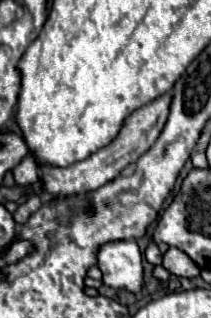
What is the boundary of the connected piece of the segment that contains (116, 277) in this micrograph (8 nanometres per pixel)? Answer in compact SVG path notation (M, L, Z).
M136 240L106 242L96 252L102 282L110 288L138 292L142 288L142 254Z

